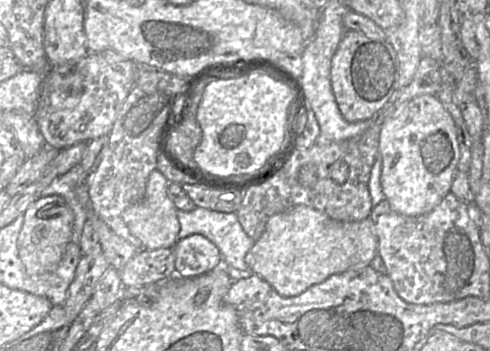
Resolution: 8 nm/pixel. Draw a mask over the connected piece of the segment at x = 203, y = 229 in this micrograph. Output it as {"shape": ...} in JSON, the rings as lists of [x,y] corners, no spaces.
{"shape":[[[196,207],[194,210],[188,212],[178,210],[177,216],[180,223],[178,239],[184,239],[193,234],[203,235],[213,242],[220,250],[224,267],[233,274],[249,273],[249,267],[246,264],[245,257],[256,241],[245,233],[236,212],[223,213]]]}

